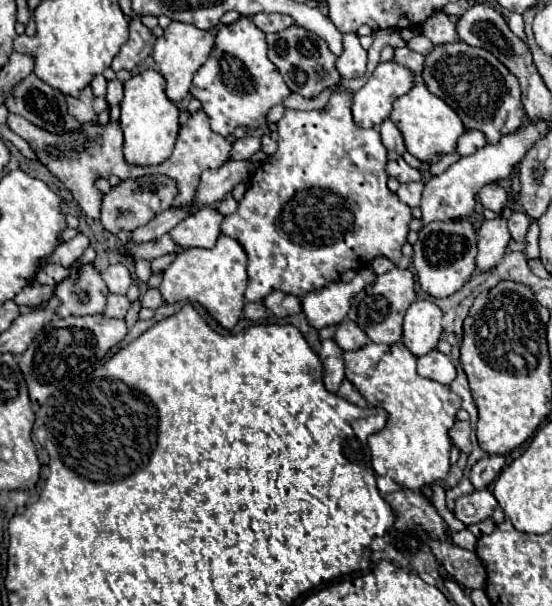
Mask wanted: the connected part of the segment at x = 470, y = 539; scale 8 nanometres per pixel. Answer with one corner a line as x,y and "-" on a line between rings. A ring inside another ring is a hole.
464,529
464,531
460,531
460,533
454,533
454,535
452,535
452,541
454,541
458,547
462,547
462,549
468,549
468,551
474,551
474,549
476,549
476,537
474,537
468,529

